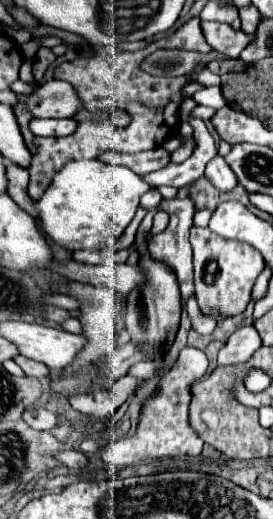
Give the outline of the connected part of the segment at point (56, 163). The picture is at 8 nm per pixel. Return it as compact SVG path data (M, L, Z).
M191 18L187 20L179 30L173 34L153 40L147 48L137 52L117 52L109 56L89 56L89 58L77 58L73 62L63 62L55 70L55 78L67 80L75 86L77 94L81 96L83 109L85 110L125 110L131 114L133 122L127 128L115 128L109 122L79 122L79 128L71 136L63 138L37 138L35 144L39 152L33 156L31 162L31 182L29 182L29 196L33 200L39 200L41 194L47 190L53 176L71 160L81 158L101 158L105 152L139 152L139 150L151 150L155 146L161 146L163 140L175 136L179 132L179 106L183 102L181 86L187 82L185 76L181 78L155 78L139 70L139 62L159 50L159 48L181 48L181 50L195 50L195 52L209 52L209 44L203 38L201 32L201 20Z

